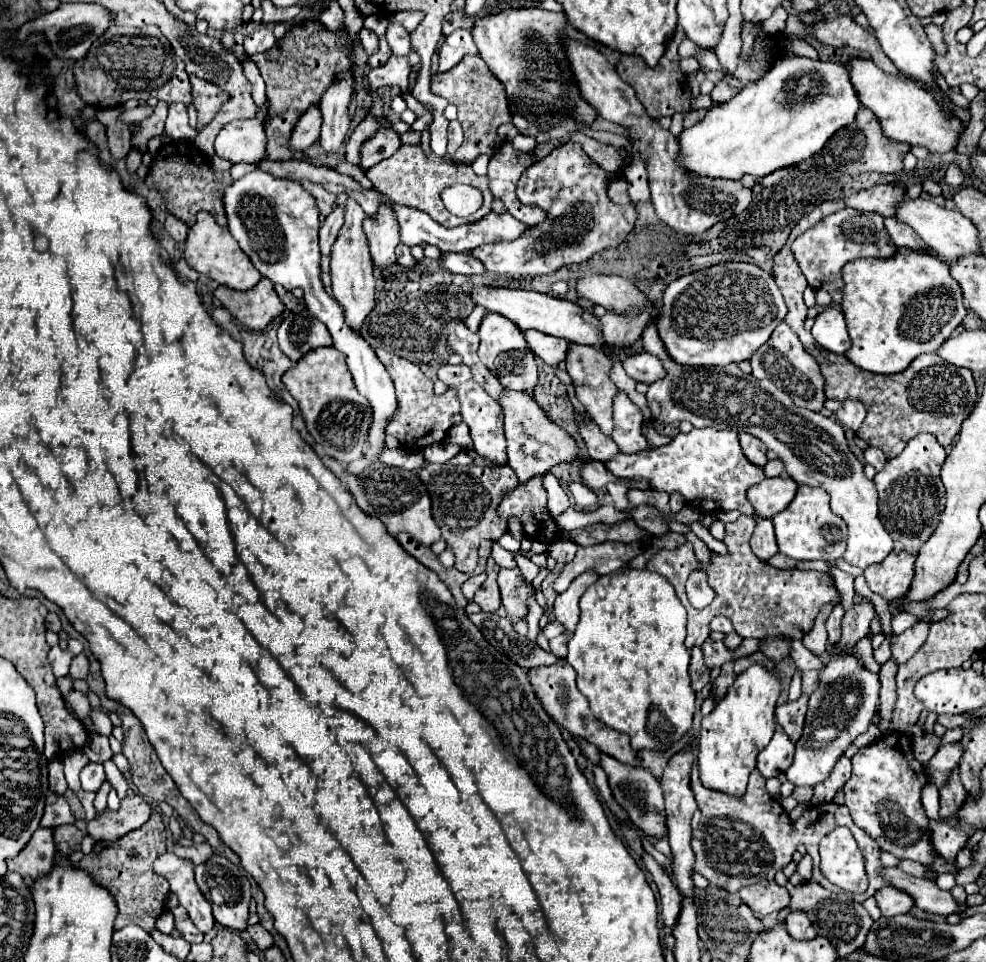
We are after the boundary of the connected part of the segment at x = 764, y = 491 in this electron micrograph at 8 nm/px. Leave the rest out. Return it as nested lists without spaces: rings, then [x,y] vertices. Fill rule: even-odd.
[[[775,476],[765,478],[757,486],[753,486],[747,492],[747,498],[761,518],[773,518],[777,512],[789,506],[789,502],[797,494],[797,488],[799,484],[795,484],[789,476]]]

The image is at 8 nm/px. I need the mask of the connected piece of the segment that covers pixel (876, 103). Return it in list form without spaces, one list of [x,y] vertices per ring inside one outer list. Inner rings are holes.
[[[855,58],[849,60],[847,66],[851,70],[851,80],[859,94],[861,104],[879,118],[887,138],[893,138],[895,142],[907,142],[911,146],[923,146],[929,152],[937,152],[937,154],[947,154],[957,150],[961,132],[965,130],[965,122],[945,114],[929,92],[917,88],[911,80],[901,82],[893,76],[885,76],[873,64],[873,60]]]

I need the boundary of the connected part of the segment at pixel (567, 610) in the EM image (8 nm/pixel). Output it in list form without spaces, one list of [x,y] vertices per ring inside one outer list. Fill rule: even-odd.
[[[585,572],[581,574],[579,578],[575,578],[571,582],[571,586],[561,592],[555,600],[555,606],[553,606],[553,614],[555,614],[555,620],[561,622],[565,626],[565,632],[573,632],[577,622],[579,622],[579,598],[583,596],[583,592],[597,580],[599,576],[595,572]]]

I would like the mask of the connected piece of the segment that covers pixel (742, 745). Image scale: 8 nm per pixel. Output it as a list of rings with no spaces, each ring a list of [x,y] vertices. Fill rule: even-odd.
[[[751,664],[745,672],[737,674],[735,682],[729,686],[725,698],[717,702],[713,712],[703,718],[701,732],[699,732],[699,778],[705,784],[705,788],[719,790],[725,794],[741,796],[747,788],[747,778],[751,770],[755,768],[757,754],[769,744],[775,732],[775,704],[781,694],[781,676],[773,670],[769,670],[763,664]]]

